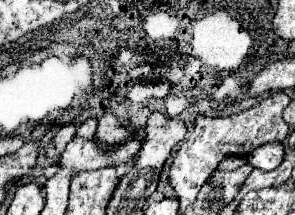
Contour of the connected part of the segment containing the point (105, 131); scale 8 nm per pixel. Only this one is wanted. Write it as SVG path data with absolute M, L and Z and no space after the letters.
M107 112L107 114L103 114L101 120L99 120L95 138L97 138L99 142L103 142L103 144L113 146L113 144L119 144L119 142L131 138L133 134L135 134L133 128L123 126L123 124L117 120L117 116L113 116L111 112Z

